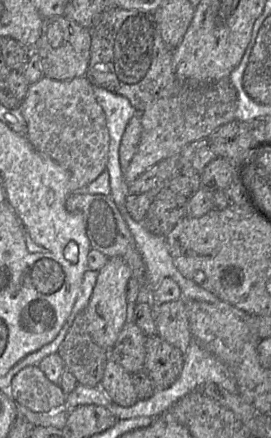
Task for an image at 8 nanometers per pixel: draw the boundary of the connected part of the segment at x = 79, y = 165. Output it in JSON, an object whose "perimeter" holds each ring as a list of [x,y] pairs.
{"perimeter":[[[43,76],[29,85],[19,110],[26,121],[26,137],[31,145],[67,171],[70,192],[85,187],[105,171],[109,131],[104,111],[98,104],[93,85],[86,76],[71,80],[53,80]]]}

